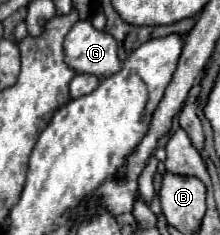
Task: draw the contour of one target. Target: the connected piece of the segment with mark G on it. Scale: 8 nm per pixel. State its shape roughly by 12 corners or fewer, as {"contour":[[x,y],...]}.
{"contour":[[78,20],[64,38],[76,74],[112,76],[122,68],[114,36]]}

